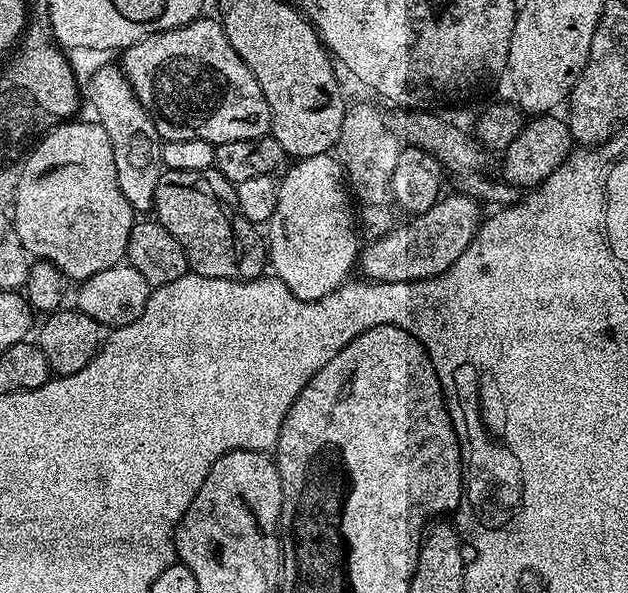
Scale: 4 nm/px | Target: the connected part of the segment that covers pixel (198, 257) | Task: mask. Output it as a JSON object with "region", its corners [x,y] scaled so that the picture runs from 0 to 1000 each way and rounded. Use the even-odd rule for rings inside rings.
{"region":[[[261,287],[247,327],[245,368],[263,386],[269,386],[275,400],[282,400],[282,406],[295,420],[299,452],[309,462],[334,470],[361,470],[361,460],[368,460],[371,450],[384,450],[390,437],[390,423],[384,417],[387,413],[384,393],[396,390],[403,393],[400,400],[416,400],[408,378],[381,361],[377,339],[333,339],[333,336],[326,339],[323,332],[326,329],[333,332],[326,319],[311,319],[314,322],[311,329],[317,332],[314,339],[317,346],[311,346],[307,356],[295,356],[285,346],[288,342],[298,346],[301,342],[298,336],[304,336],[301,332],[304,325],[295,329],[288,322],[304,322],[304,288],[291,288],[291,319],[285,319],[285,288]],[[320,342],[330,342],[330,352],[320,349]]]}

